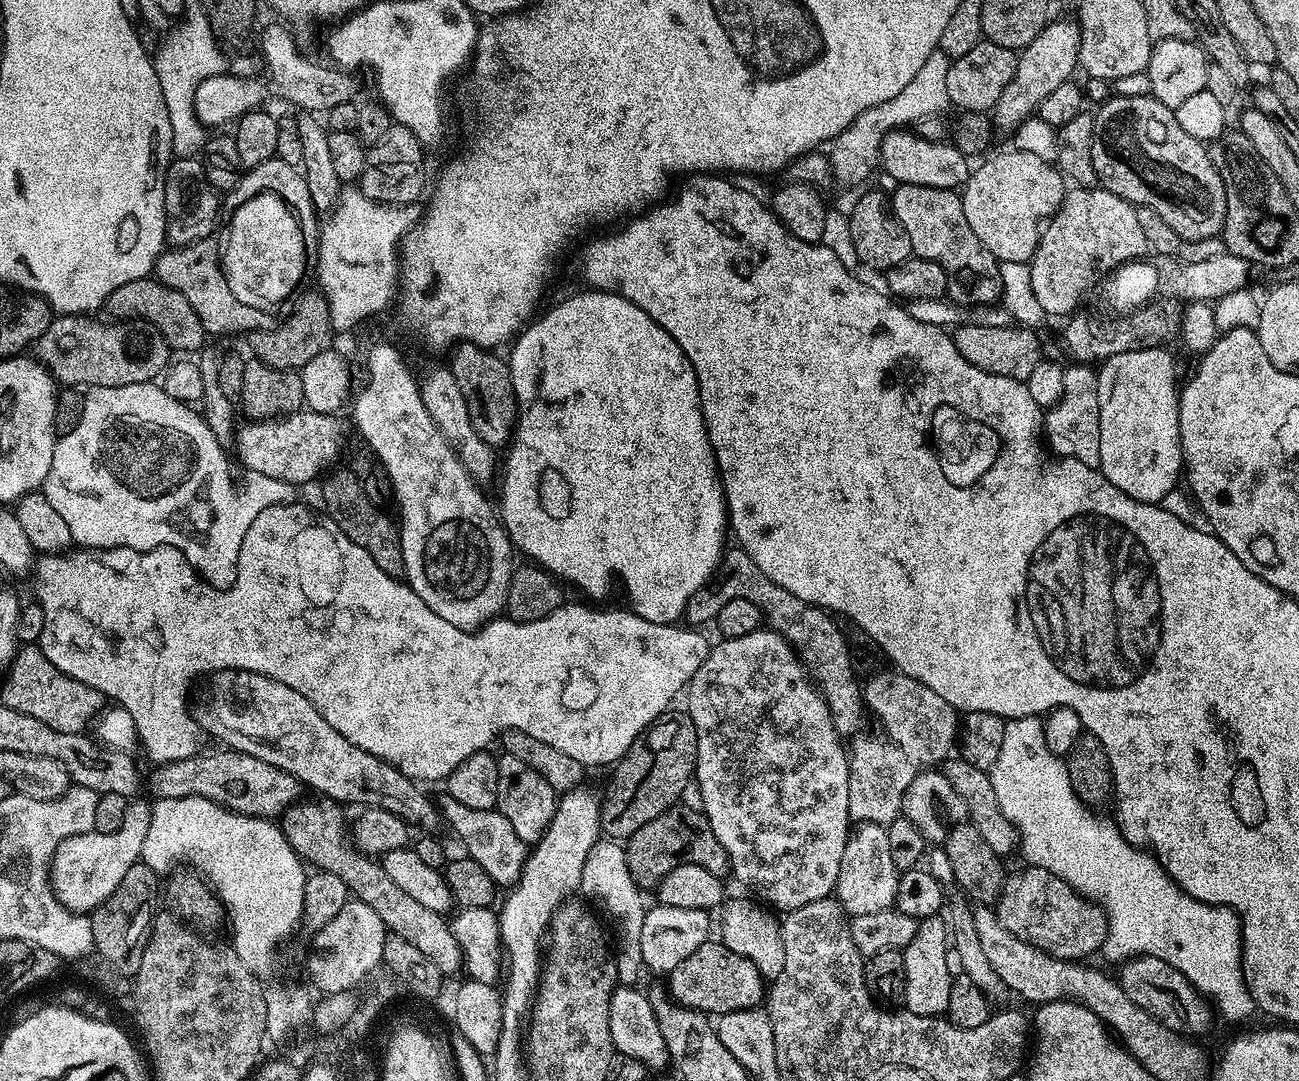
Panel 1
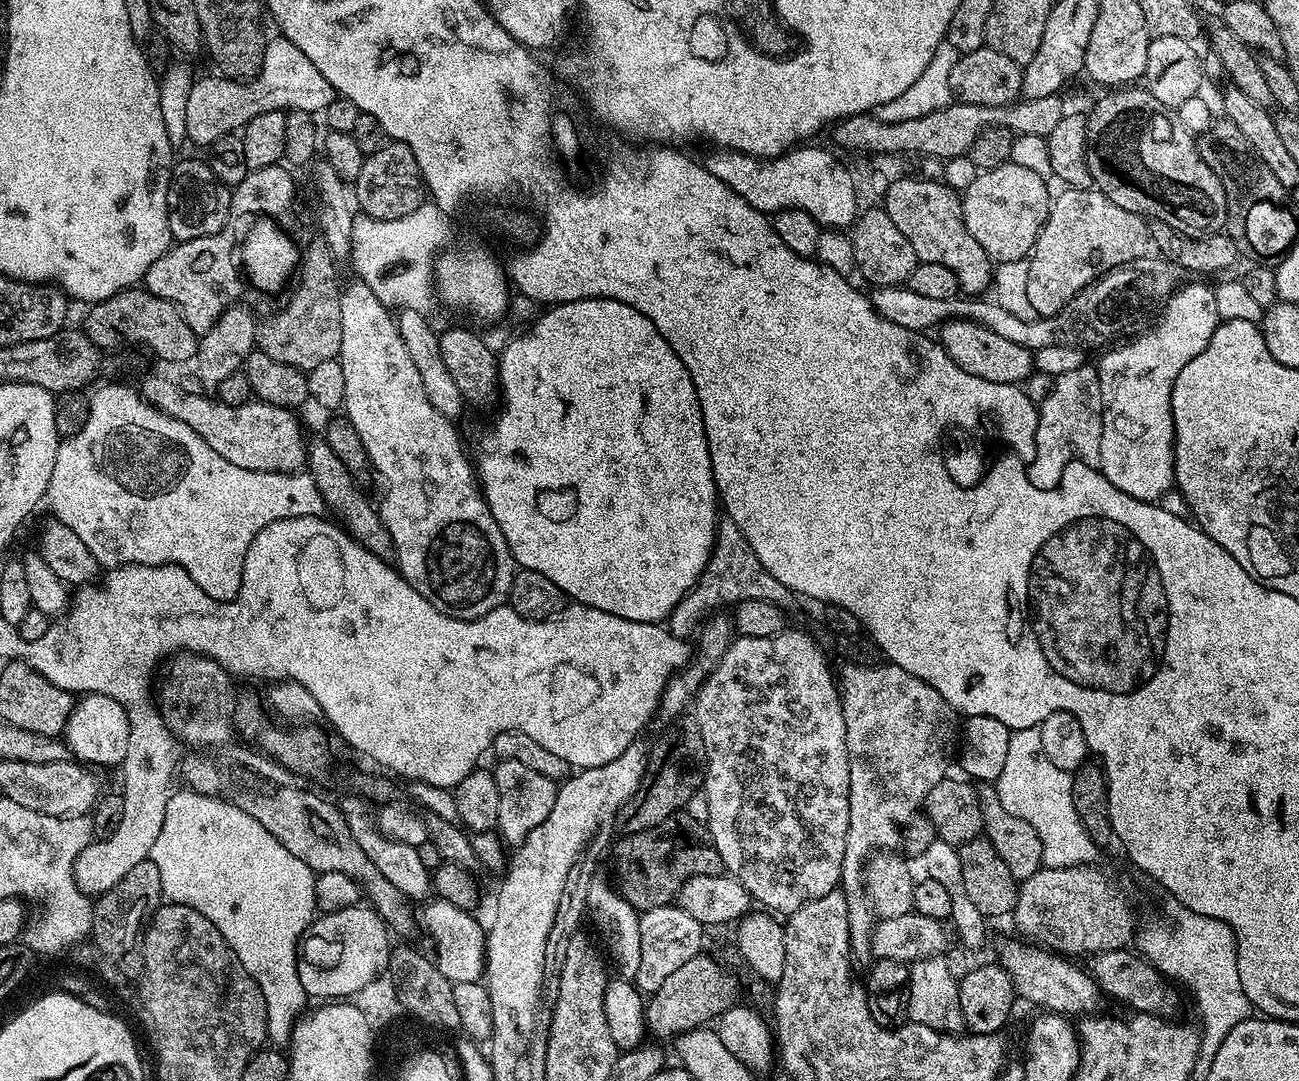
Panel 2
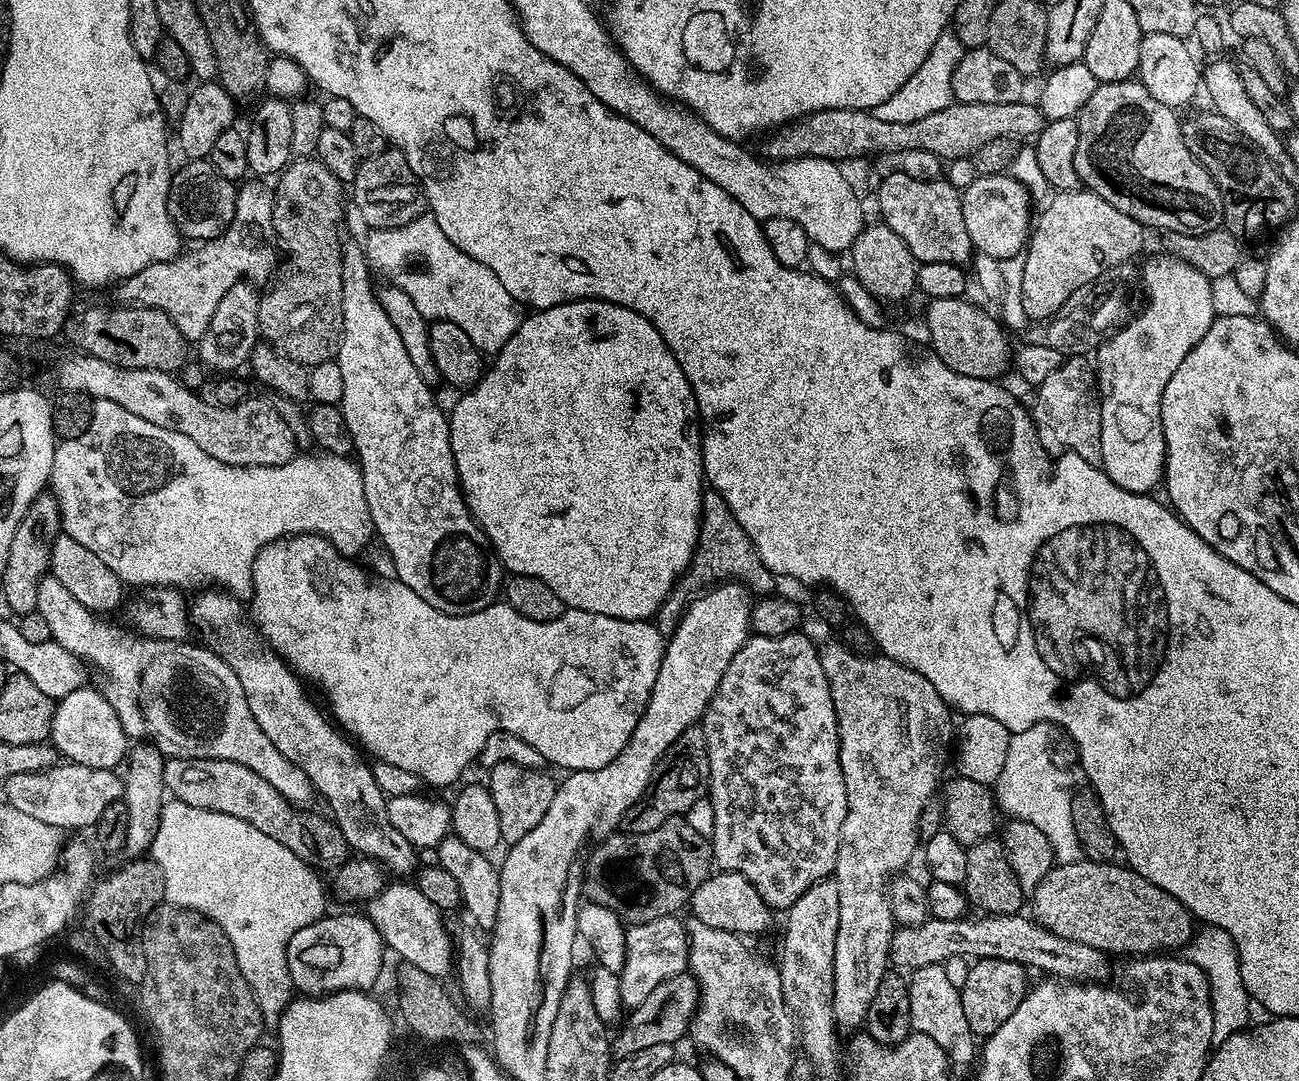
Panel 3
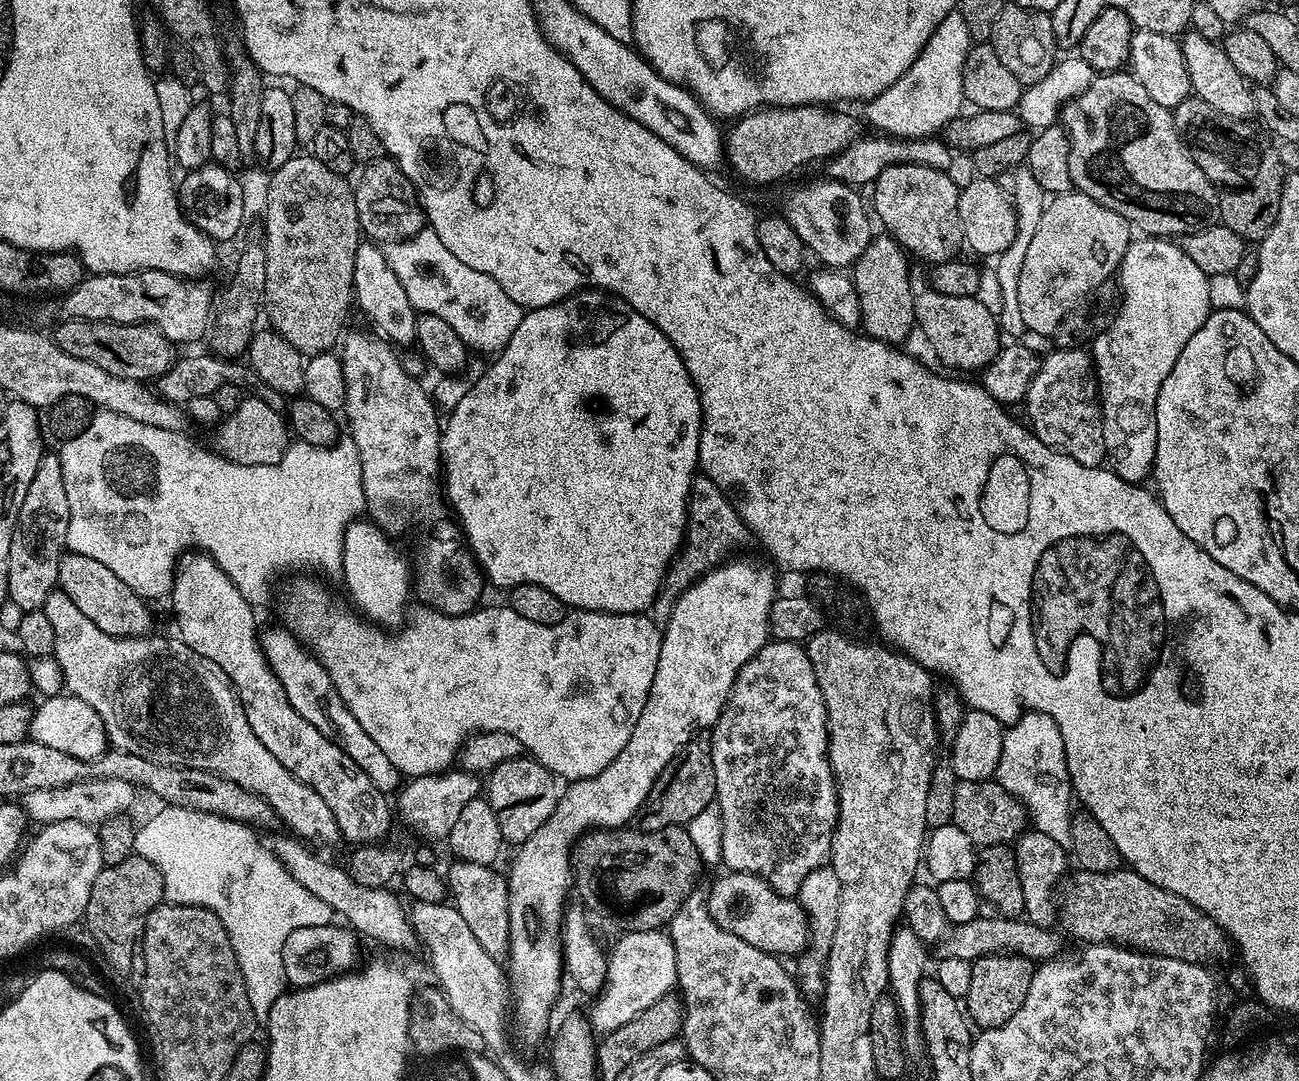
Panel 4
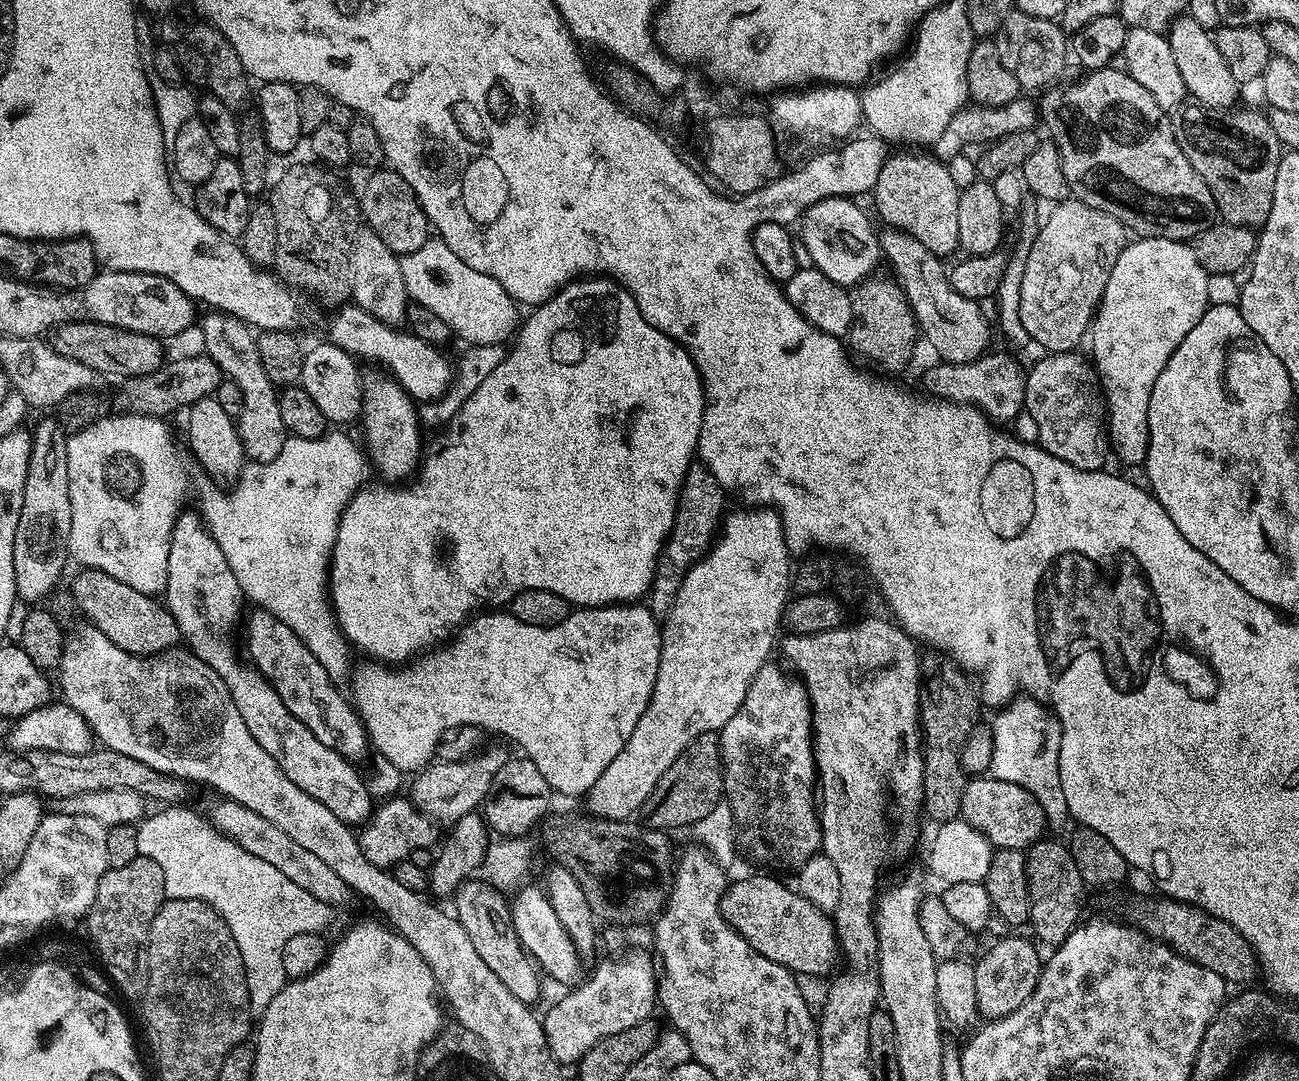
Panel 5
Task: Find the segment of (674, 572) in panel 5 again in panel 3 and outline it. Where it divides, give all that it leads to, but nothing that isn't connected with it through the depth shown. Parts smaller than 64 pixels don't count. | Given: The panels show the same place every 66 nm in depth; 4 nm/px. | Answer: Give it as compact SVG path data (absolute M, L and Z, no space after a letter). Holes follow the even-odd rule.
M705 491L700 507L700 533L692 560L688 569L676 579L676 585L666 594L662 606L656 611L654 623L656 628L665 638L672 636L674 630L678 630L678 622L684 616L684 612L691 606L693 599L709 588L715 588L718 584L735 582L743 584L753 594L772 594L777 591L777 577L758 558L758 550L754 550L754 542L750 542L750 534L738 526L738 518L730 514L730 506L717 492Z

